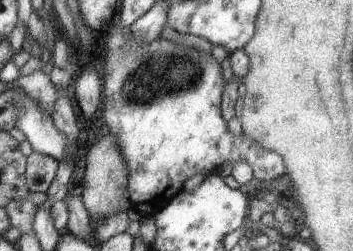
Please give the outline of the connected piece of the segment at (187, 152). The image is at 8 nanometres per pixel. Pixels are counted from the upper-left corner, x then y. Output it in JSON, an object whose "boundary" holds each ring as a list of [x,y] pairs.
{"boundary":[[[110,22],[104,30],[100,42],[104,50],[104,76],[101,78],[102,102],[100,118],[103,129],[116,140],[116,148],[124,160],[127,176],[127,191],[132,211],[138,215],[152,215],[160,210],[169,198],[176,196],[187,178],[202,172],[212,172],[218,166],[233,165],[244,160],[252,168],[252,176],[257,180],[270,180],[285,174],[284,162],[275,152],[267,151],[252,142],[244,133],[230,134],[226,122],[220,114],[222,96],[222,69],[211,54],[172,44],[164,38],[156,37],[150,44],[138,44],[130,38],[128,27]]]}

